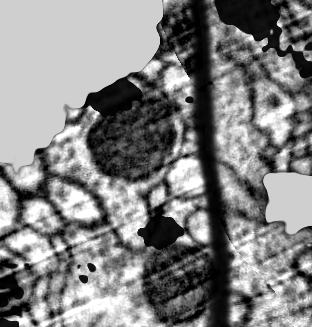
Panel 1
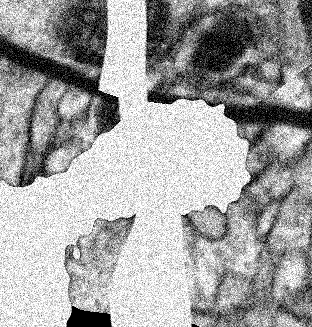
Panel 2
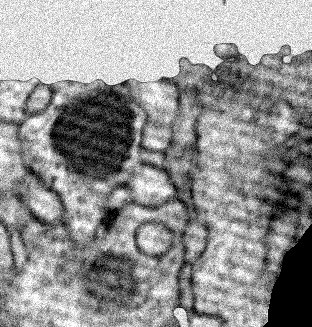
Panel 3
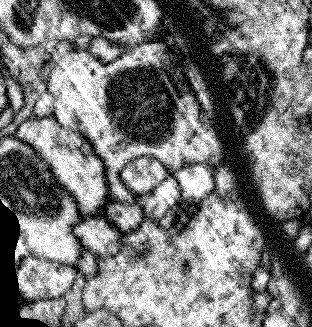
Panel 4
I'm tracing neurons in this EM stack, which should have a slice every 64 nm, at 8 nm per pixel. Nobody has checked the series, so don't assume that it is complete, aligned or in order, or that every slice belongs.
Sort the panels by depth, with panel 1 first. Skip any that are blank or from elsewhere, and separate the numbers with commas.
1, 3, 2, 4

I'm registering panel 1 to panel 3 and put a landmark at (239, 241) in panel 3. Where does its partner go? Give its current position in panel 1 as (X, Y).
(261, 240)

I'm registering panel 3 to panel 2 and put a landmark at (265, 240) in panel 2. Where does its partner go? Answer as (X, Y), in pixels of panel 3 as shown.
(16, 274)

